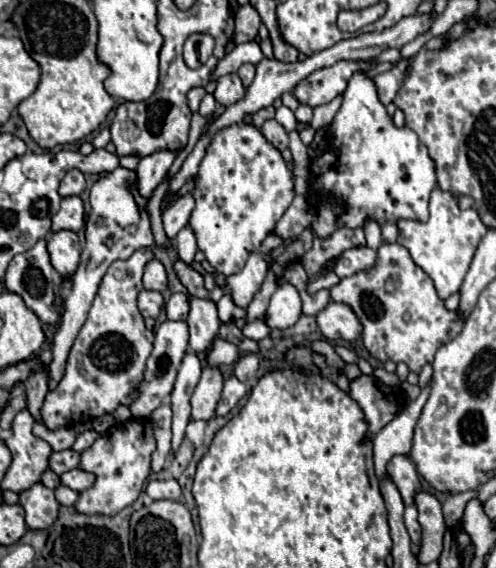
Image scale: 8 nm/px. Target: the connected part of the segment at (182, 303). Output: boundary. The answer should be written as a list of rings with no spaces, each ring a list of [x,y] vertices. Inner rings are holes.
[[[174,293],[166,305],[166,317],[172,321],[184,321],[188,317],[188,297],[184,293]]]

